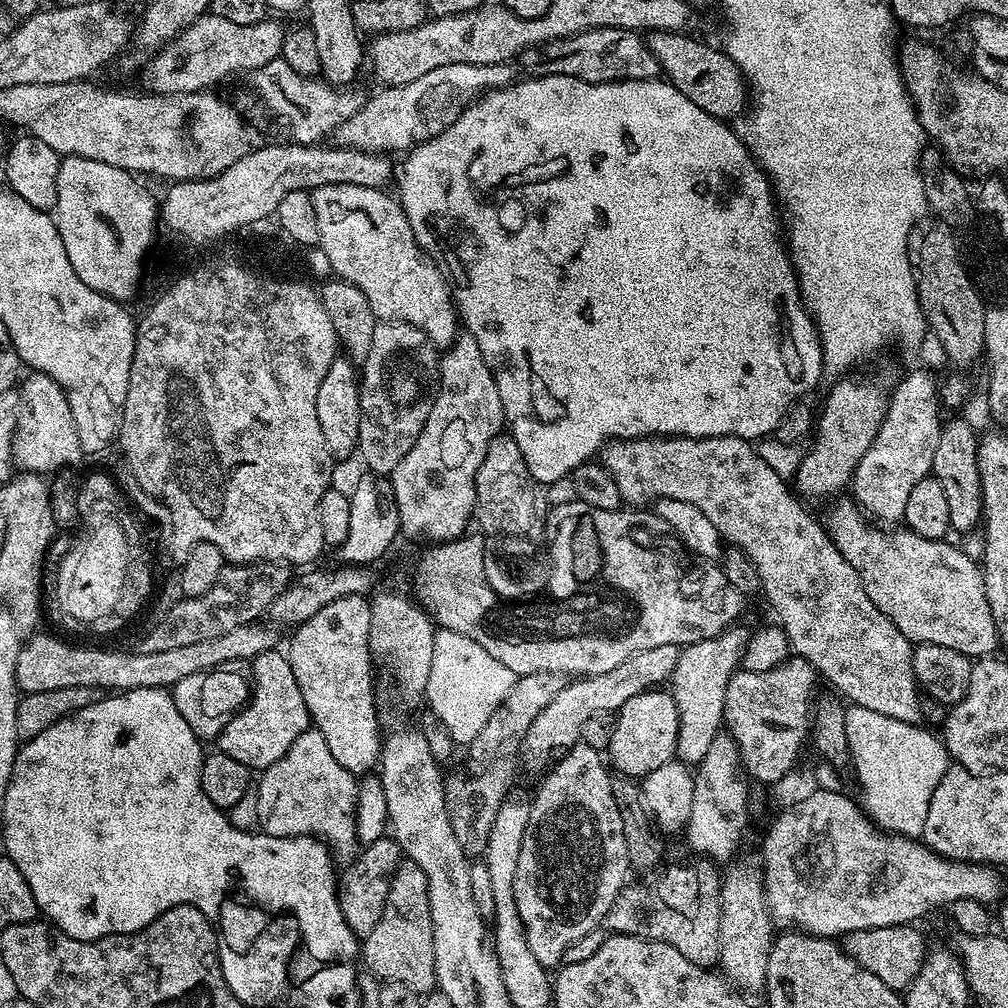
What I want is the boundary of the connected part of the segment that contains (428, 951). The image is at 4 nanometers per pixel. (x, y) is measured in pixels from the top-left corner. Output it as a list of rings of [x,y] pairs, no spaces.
[[[401,859],[390,882],[386,906],[378,926],[362,940],[362,964],[381,981],[406,982],[416,992],[427,994],[436,988],[436,967],[434,966],[434,934],[430,918],[430,902],[426,874],[418,870],[412,860]]]

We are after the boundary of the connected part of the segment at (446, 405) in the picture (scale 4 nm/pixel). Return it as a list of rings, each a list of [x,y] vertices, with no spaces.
[[[457,335],[455,343],[439,357],[439,361],[436,397],[422,426],[422,434],[418,434],[418,442],[410,446],[410,454],[406,454],[406,458],[402,458],[402,462],[398,462],[390,473],[394,498],[398,502],[400,531],[412,540],[428,540],[424,542],[456,540],[465,535],[467,528],[464,527],[468,519],[473,519],[476,510],[478,466],[482,466],[482,458],[486,458],[488,447],[501,435],[506,424],[502,398],[498,398],[498,386],[490,366],[486,366],[486,358],[482,358],[482,350],[478,350],[478,342],[474,342],[472,336]]]

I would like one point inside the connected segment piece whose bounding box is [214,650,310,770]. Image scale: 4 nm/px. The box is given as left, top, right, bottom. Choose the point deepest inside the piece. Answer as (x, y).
(276, 715)

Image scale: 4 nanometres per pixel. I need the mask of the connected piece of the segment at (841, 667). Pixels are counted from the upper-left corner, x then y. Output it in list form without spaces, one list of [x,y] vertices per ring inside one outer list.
[[[655,435],[641,436],[639,438],[616,438],[611,442],[605,443],[602,451],[599,453],[598,460],[599,463],[603,464],[604,469],[614,478],[614,482],[618,486],[620,499],[625,505],[648,503],[648,505],[651,505],[657,500],[677,500],[678,502],[690,502],[690,506],[698,506],[698,510],[702,510],[702,514],[706,514],[706,518],[710,518],[710,522],[714,522],[714,526],[718,529],[720,537],[727,541],[727,543],[729,540],[734,547],[738,548],[736,550],[742,553],[744,559],[749,560],[749,562],[753,564],[754,569],[758,572],[758,578],[760,579],[762,596],[768,599],[769,606],[776,611],[777,617],[775,616],[775,619],[788,635],[789,649],[791,649],[795,655],[806,658],[806,662],[810,662],[810,666],[816,669],[817,673],[819,673],[823,679],[825,676],[825,678],[837,688],[833,689],[835,689],[845,701],[851,702],[857,708],[878,710],[878,714],[886,714],[890,718],[898,718],[898,722],[906,722],[907,724],[921,723],[921,693],[918,691],[914,666],[912,665],[912,653],[914,651],[912,641],[907,640],[902,634],[902,630],[898,630],[898,626],[894,626],[894,622],[890,618],[886,618],[886,614],[882,614],[882,610],[878,610],[878,606],[874,606],[874,602],[870,602],[870,598],[866,598],[866,590],[862,586],[862,582],[858,578],[854,566],[850,566],[850,562],[846,562],[846,558],[842,558],[842,554],[837,550],[834,546],[834,542],[828,536],[825,525],[821,523],[821,521],[819,524],[819,522],[800,505],[801,497],[789,487],[782,477],[778,474],[774,474],[774,470],[770,470],[770,466],[766,466],[766,462],[762,462],[762,458],[749,441],[744,440],[741,436],[695,437]]]

